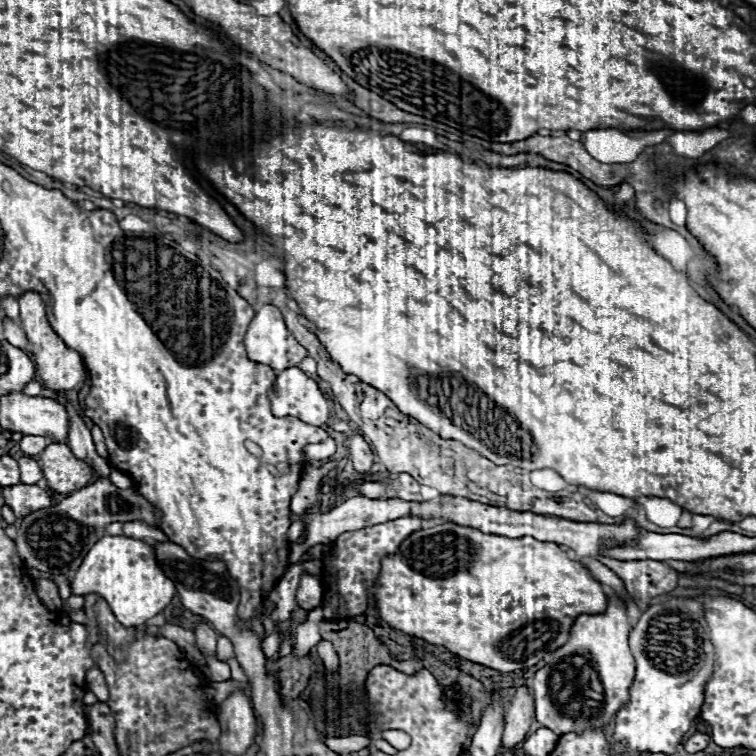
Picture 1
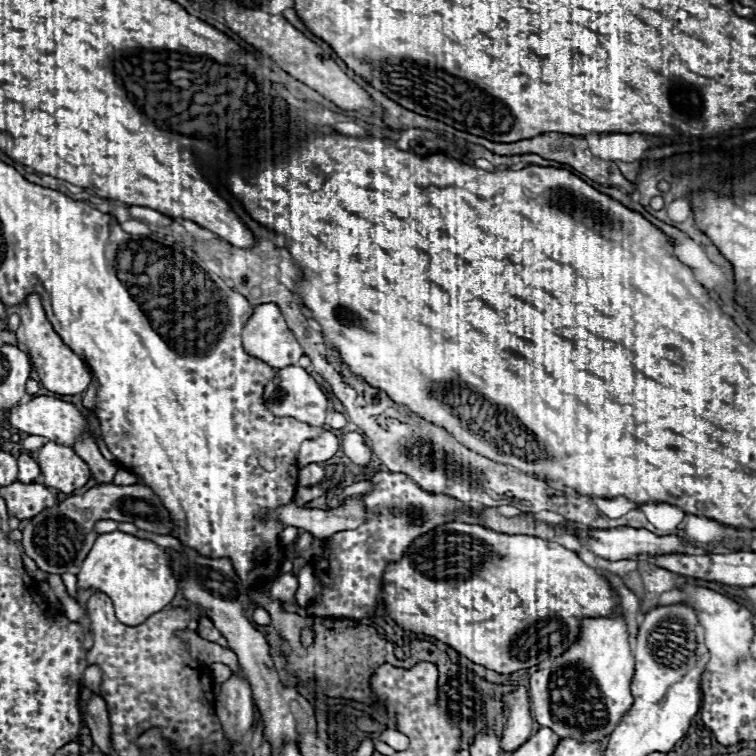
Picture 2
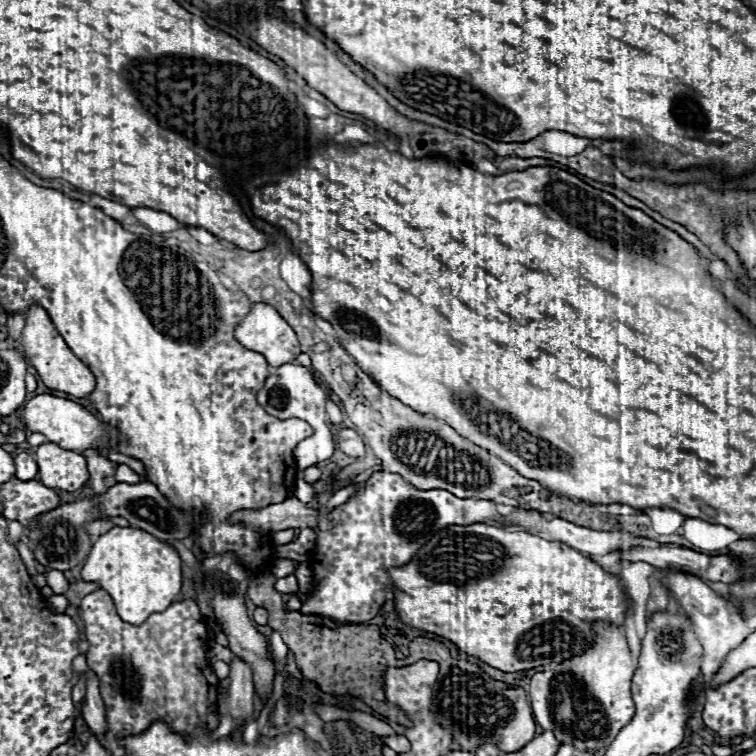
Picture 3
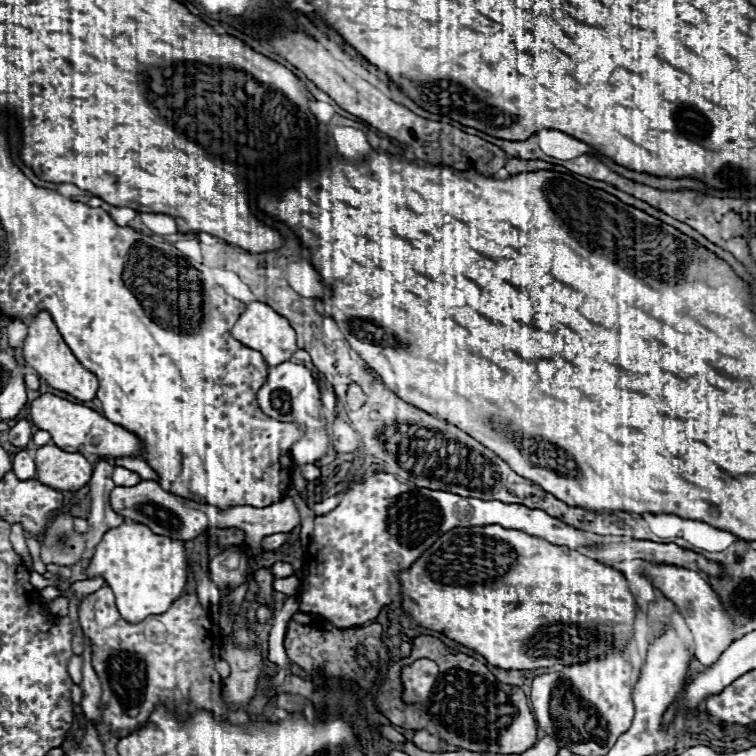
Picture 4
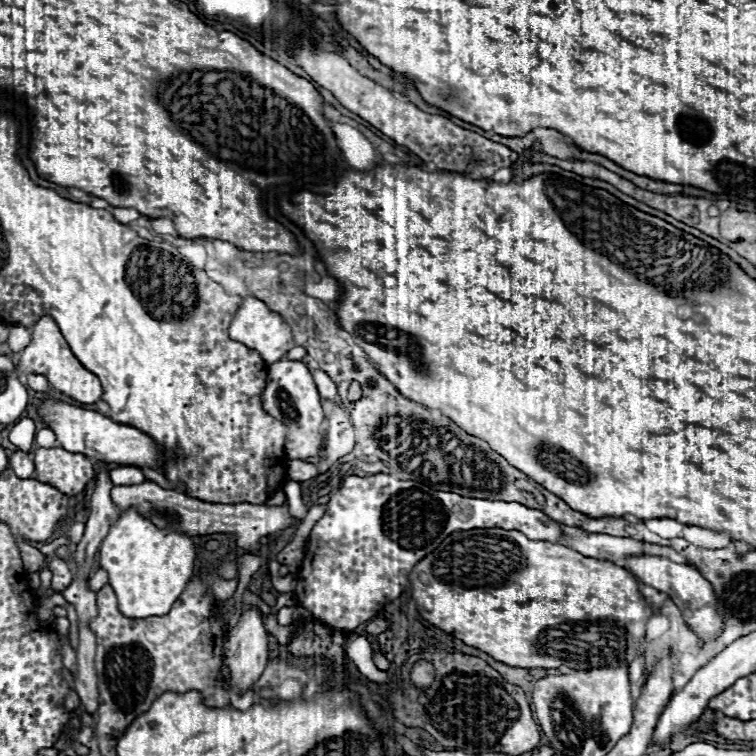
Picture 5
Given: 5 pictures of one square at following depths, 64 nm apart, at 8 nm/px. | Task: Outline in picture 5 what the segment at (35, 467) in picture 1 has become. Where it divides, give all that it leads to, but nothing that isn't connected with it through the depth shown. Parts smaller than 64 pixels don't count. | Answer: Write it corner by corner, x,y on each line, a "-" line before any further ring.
14,452
10,456
10,468
16,472
18,478
30,478
32,472
34,472
34,462
32,462
32,456
30,454
24,454
24,452

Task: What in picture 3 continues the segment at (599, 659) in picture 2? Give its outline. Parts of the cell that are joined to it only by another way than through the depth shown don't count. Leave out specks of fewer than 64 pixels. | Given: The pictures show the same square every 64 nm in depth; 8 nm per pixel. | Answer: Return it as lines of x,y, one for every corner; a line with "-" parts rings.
594,622
594,630
600,632
600,638
592,648
542,674
534,674
530,682
534,720
544,730
552,730
562,744
574,744
582,752
604,752
616,738
616,732
634,716
630,682
636,666
626,638
620,628
604,622

